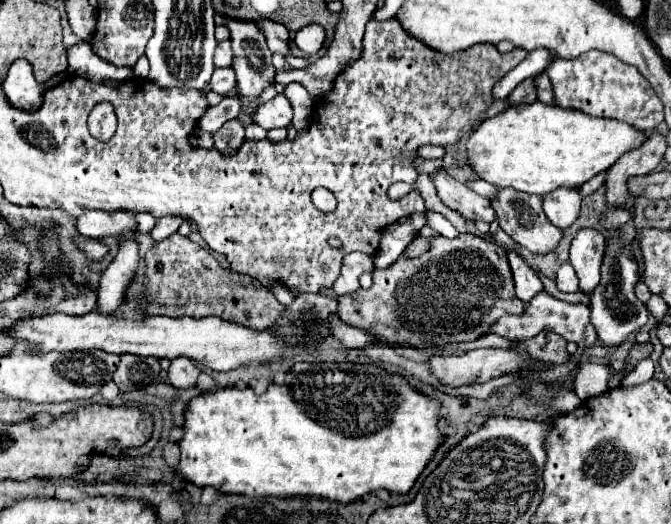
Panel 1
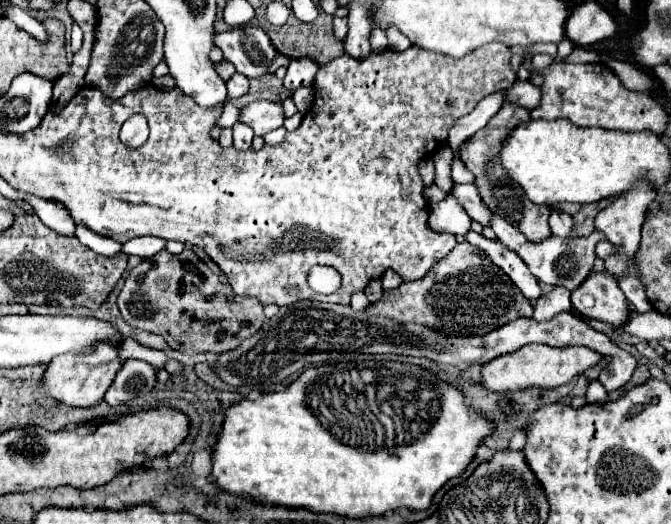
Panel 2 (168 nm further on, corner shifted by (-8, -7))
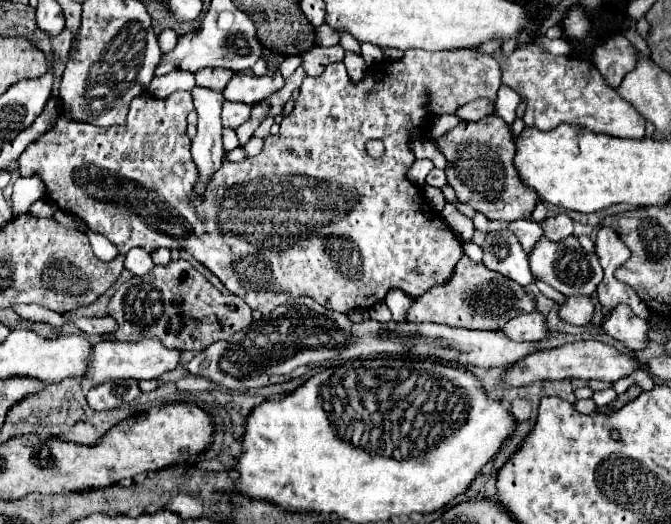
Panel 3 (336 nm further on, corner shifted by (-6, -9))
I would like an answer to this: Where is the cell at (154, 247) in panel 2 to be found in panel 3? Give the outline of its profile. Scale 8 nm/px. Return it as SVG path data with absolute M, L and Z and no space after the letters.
M130 250L126 254L126 260L124 260L124 268L130 270L134 276L144 276L148 274L152 268L154 268L154 262L150 258L150 254L146 250Z

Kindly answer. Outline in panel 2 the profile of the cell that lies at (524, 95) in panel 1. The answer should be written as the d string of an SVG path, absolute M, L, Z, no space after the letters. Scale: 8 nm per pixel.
M504 104L504 108L500 108L500 112L484 126L484 130L476 132L464 146L462 146L462 162L464 166L476 176L476 186L480 190L480 196L484 200L484 204L488 208L492 208L494 212L498 212L500 216L504 216L504 220L508 220L514 228L518 228L530 242L540 244L542 240L552 236L552 230L548 226L548 216L550 216L550 208L548 206L538 206L532 204L522 188L508 180L508 176L504 176L504 170L500 168L500 158L498 158L498 150L500 144L504 140L504 136L508 136L508 130L512 130L516 124L520 122L528 122L530 120L530 110L522 108L518 104Z

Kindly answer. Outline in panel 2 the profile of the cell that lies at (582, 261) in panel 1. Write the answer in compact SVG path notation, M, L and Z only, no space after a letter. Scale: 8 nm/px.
M590 272L590 275L571 294L572 306L588 318L598 318L610 322L612 326L622 326L628 314L628 300L618 288L614 276L608 272Z

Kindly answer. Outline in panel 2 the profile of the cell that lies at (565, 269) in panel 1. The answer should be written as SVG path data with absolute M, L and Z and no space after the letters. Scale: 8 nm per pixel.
M556 286L552 292L540 296L540 300L534 306L534 320L550 320L552 316L556 316L558 312L566 312L572 310L572 302L570 302L570 290L568 288L560 288Z

